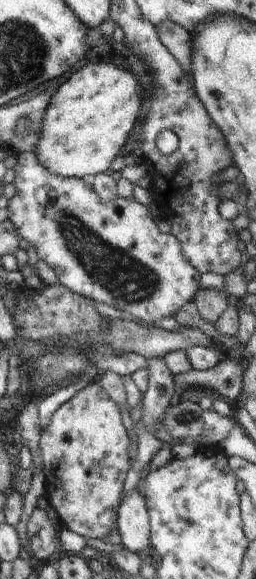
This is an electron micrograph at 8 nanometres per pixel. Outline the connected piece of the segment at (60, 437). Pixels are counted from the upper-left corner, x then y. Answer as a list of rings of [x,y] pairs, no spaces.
[[[98,382],[85,383],[80,391],[54,411],[49,424],[40,431],[39,450],[46,478],[43,496],[55,510],[61,528],[72,530],[85,539],[97,540],[105,540],[118,528],[118,506],[122,500],[123,483],[131,469],[127,448],[128,434],[118,404],[109,398]]]

